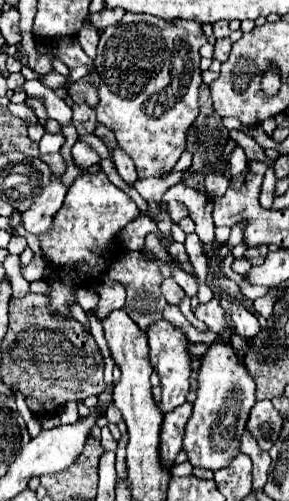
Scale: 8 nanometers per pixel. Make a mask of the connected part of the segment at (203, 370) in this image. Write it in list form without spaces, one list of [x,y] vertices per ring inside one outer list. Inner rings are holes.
[[[221,332],[219,340],[211,342],[207,352],[199,358],[201,366],[197,372],[197,400],[193,408],[193,416],[187,422],[183,450],[189,454],[189,462],[193,466],[201,466],[207,470],[219,470],[235,456],[239,456],[239,440],[247,428],[249,410],[255,400],[255,380],[247,372],[243,360],[239,360],[237,350],[231,346],[229,338],[233,332]]]

